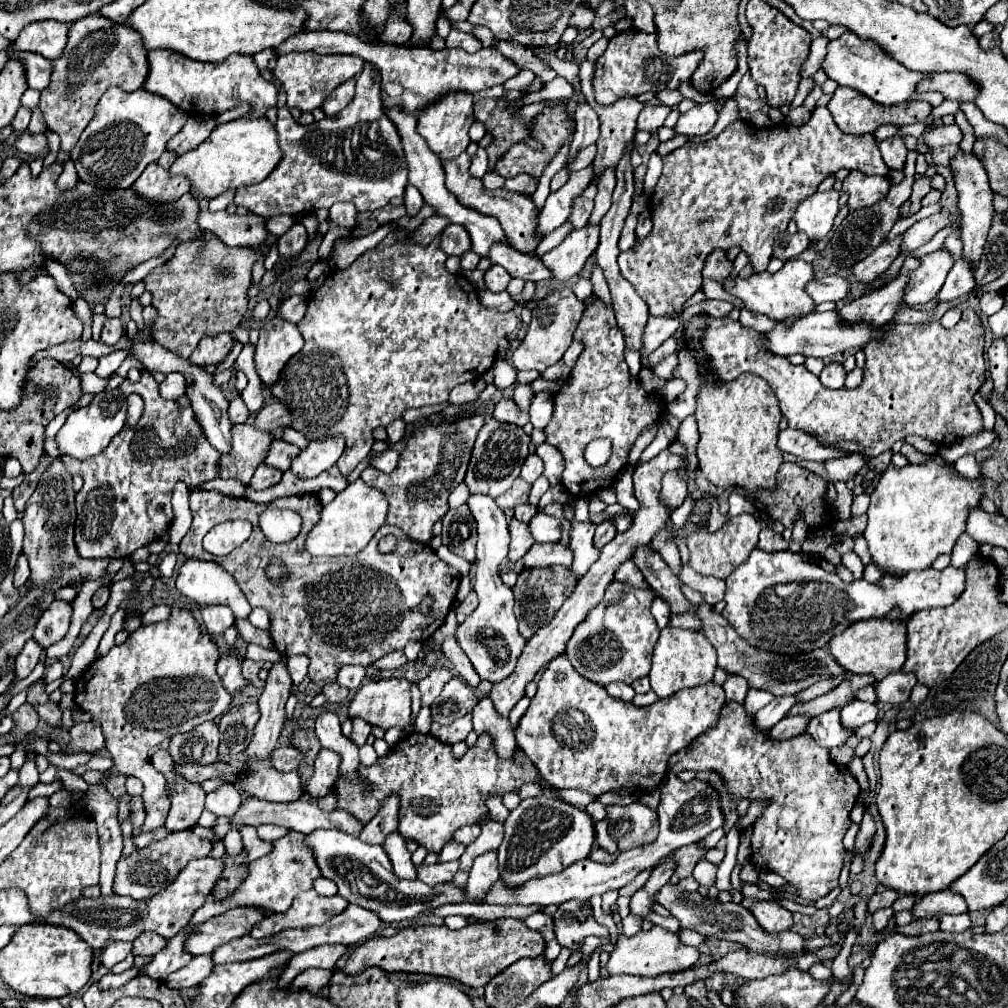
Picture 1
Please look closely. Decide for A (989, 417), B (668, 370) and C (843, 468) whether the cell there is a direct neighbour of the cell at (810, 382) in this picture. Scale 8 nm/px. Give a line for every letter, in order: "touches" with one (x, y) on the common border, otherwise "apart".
A: touches (979, 410)
B: apart
C: touches (858, 453)

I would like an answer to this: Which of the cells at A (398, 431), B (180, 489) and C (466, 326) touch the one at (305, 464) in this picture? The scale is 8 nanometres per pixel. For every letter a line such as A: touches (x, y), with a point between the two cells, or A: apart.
A: apart
B: apart
C: touches (332, 436)

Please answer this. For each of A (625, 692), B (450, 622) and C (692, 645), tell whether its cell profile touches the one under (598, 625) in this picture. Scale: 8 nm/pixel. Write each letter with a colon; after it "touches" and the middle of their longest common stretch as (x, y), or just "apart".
A: touches (618, 681)
B: apart
C: touches (652, 652)

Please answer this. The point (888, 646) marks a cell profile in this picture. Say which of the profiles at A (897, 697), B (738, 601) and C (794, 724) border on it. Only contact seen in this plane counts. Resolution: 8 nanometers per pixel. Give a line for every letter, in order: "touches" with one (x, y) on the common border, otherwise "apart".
A: touches (889, 674)
B: touches (855, 622)
C: apart

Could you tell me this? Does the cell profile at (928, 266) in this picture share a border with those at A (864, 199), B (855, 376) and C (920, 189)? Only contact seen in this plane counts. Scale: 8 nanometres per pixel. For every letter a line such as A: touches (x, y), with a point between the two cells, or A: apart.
A: apart
B: apart
C: apart

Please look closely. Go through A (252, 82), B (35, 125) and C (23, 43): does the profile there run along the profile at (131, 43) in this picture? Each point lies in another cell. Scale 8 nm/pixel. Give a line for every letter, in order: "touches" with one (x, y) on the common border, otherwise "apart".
A: touches (148, 69)
B: touches (43, 117)
C: touches (66, 44)

